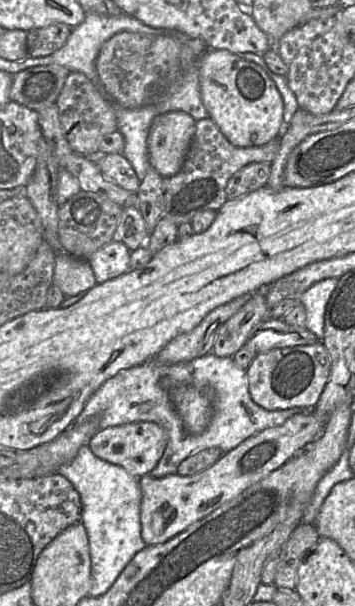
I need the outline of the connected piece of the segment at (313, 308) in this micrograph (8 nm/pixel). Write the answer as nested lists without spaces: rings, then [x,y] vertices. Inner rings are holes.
[[[327,278],[313,284],[299,298],[306,311],[305,327],[314,333],[319,341],[324,336],[324,319],[327,303],[333,293],[337,278]]]

